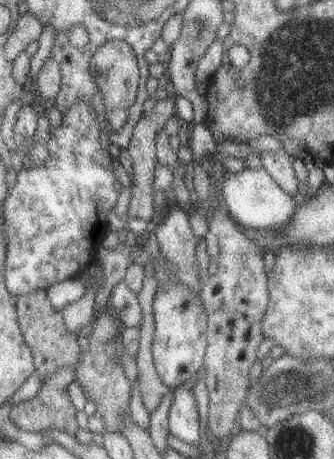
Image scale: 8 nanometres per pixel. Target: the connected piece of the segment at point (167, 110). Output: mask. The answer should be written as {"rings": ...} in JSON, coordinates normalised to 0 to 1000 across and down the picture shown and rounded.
{"rings":[[[506,196],[506,205],[491,216],[464,222],[449,246],[440,246],[440,251],[425,248],[404,268],[392,298],[386,301],[383,318],[377,320],[395,355],[395,381],[386,383],[392,390],[386,407],[392,425],[377,455],[377,471],[386,479],[428,477],[428,481],[446,484],[461,468],[452,394],[458,394],[461,359],[467,357],[464,301],[485,285],[494,266],[521,246],[521,211],[524,207]]]}

